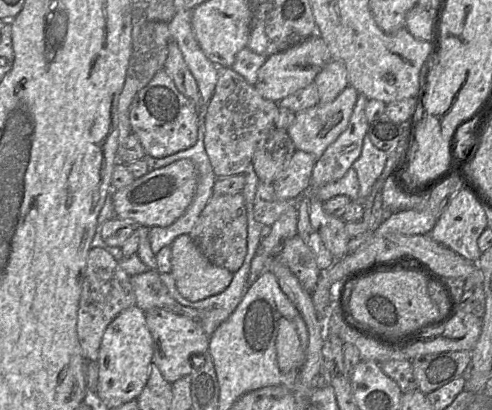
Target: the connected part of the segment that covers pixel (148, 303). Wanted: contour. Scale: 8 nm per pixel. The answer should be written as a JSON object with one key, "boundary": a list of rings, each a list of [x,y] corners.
{"boundary":[[[157,270],[131,276],[130,283],[135,294],[136,306],[143,311],[160,308],[200,322],[201,313],[198,310],[182,306],[170,296]]]}

